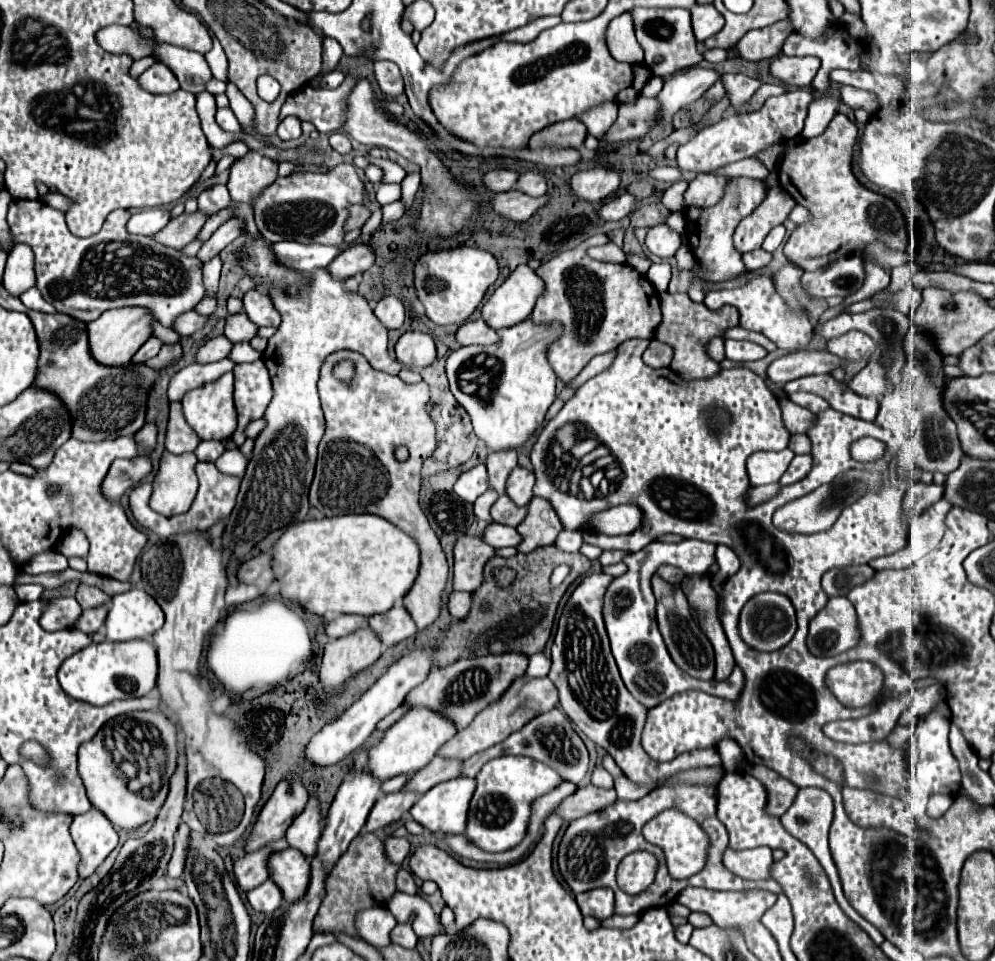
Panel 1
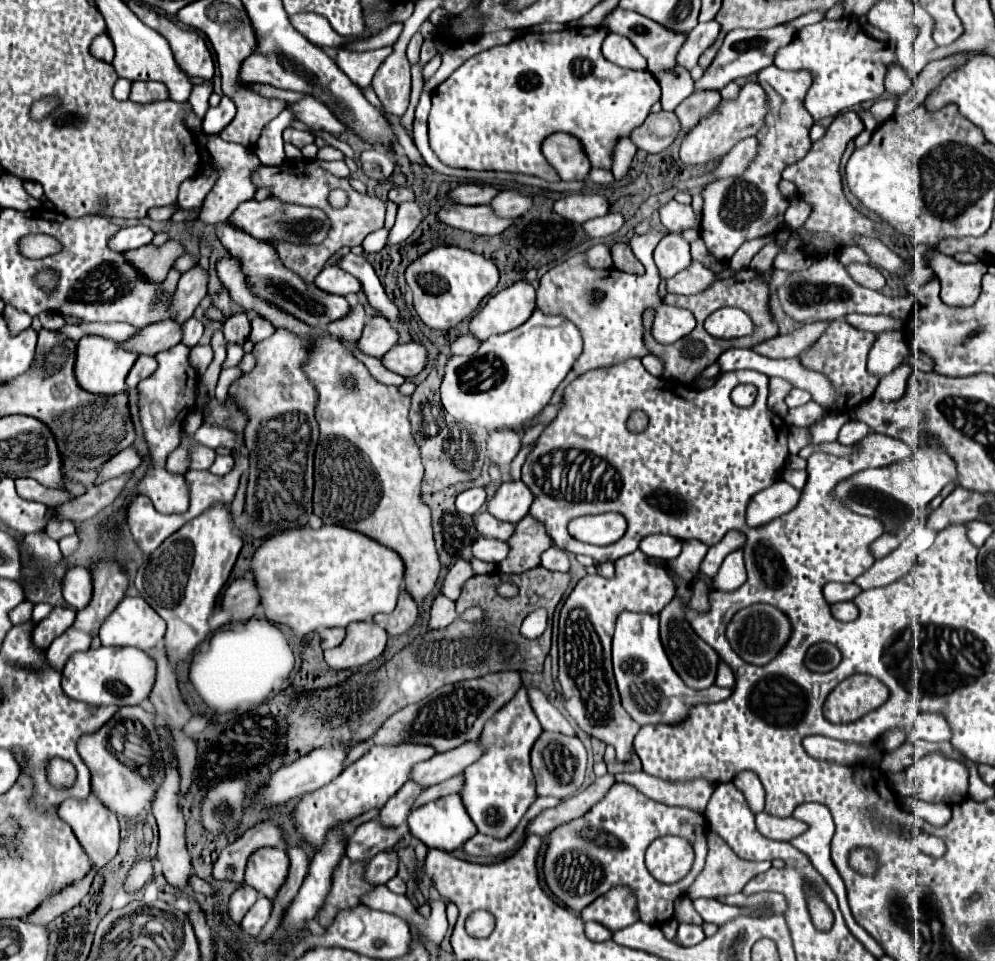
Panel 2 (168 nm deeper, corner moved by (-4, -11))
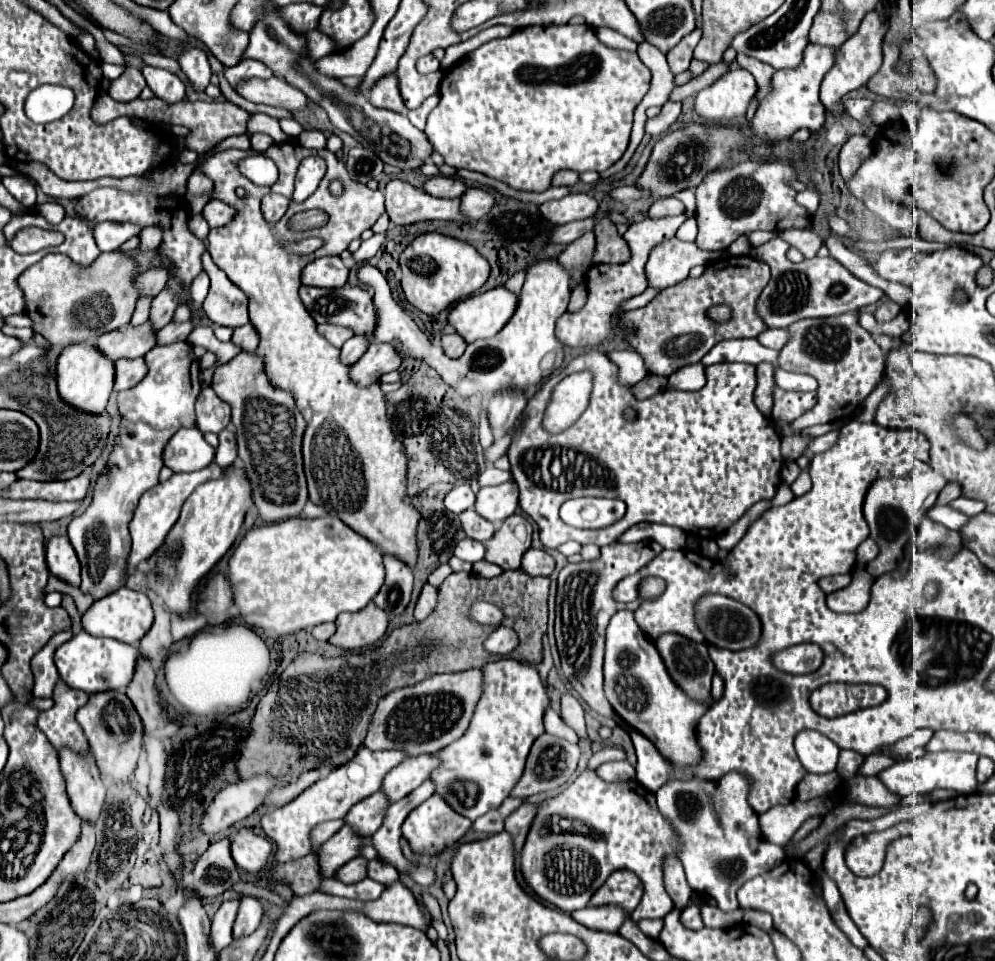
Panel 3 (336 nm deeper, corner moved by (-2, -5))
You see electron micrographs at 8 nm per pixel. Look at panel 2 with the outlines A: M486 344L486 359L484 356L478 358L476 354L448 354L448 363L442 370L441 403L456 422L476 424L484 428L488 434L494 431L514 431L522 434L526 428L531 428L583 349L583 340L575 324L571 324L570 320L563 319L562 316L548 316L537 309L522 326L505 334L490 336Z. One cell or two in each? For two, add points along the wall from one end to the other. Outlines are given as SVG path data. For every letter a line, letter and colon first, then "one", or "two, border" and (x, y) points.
A: one

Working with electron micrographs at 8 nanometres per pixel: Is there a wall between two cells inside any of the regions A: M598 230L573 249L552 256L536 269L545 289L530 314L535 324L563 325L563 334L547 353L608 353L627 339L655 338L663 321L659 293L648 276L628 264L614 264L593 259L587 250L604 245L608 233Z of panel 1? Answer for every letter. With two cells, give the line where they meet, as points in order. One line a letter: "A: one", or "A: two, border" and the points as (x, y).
A: one

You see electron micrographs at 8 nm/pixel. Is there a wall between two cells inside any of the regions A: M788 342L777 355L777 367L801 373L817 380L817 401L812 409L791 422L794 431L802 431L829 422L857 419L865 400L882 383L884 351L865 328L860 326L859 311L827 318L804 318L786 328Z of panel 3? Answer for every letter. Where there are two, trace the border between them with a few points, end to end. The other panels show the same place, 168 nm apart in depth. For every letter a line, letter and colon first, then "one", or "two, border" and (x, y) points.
A: one

